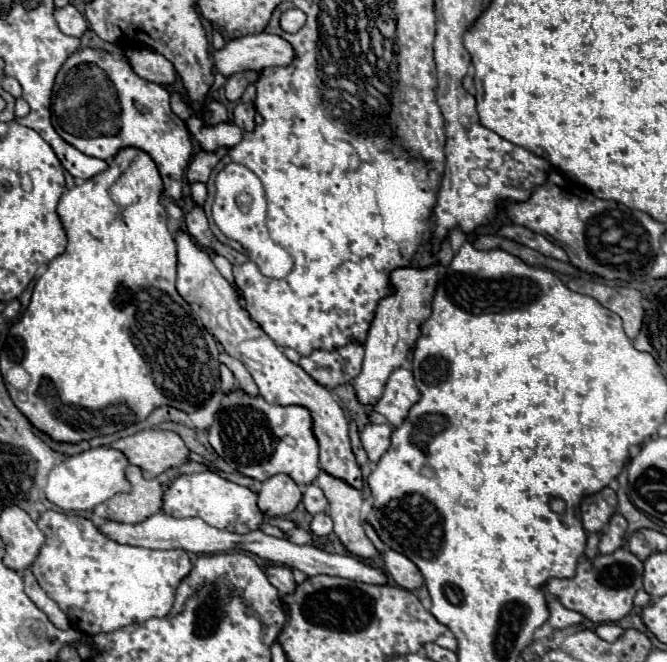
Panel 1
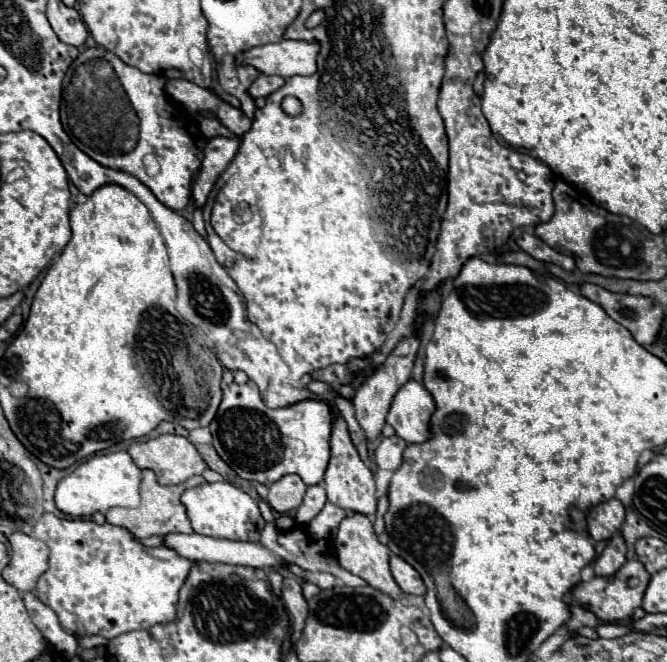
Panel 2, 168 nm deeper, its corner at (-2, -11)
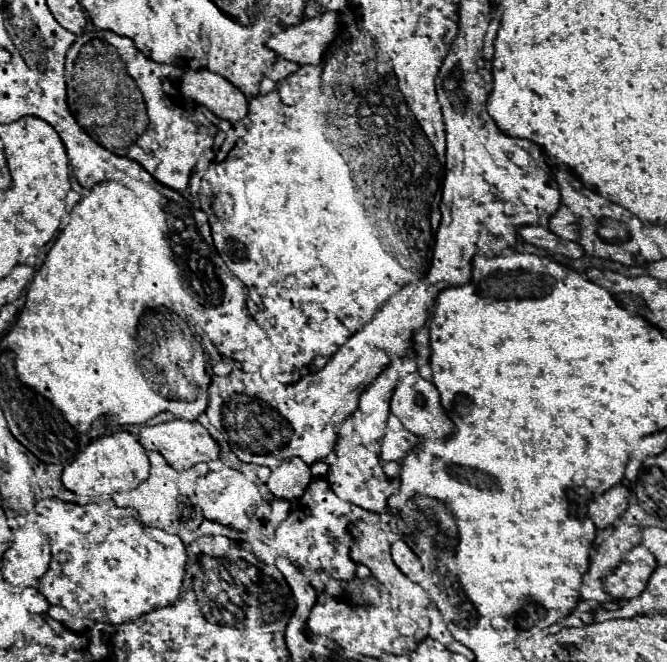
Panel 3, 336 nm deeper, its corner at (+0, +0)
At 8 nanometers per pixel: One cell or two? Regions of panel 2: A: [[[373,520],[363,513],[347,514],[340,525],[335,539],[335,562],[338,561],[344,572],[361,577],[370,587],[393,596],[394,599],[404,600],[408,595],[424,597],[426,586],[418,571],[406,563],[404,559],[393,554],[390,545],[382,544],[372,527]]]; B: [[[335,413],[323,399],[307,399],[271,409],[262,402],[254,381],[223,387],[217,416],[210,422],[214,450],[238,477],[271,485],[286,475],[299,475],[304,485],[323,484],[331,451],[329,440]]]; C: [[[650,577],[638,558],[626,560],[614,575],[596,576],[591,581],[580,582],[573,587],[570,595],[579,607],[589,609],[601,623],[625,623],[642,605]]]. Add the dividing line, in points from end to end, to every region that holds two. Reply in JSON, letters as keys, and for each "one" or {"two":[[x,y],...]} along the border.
{"A":{"two":[[391,552],[388,556],[389,570],[393,580],[405,595]]},"B":"one","C":"one"}

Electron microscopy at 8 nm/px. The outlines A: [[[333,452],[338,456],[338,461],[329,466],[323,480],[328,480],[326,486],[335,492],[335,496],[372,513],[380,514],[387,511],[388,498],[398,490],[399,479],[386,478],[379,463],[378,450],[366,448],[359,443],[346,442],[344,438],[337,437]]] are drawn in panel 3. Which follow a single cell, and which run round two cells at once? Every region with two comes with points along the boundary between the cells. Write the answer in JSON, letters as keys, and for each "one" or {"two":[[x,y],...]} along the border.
{"A":"one"}

